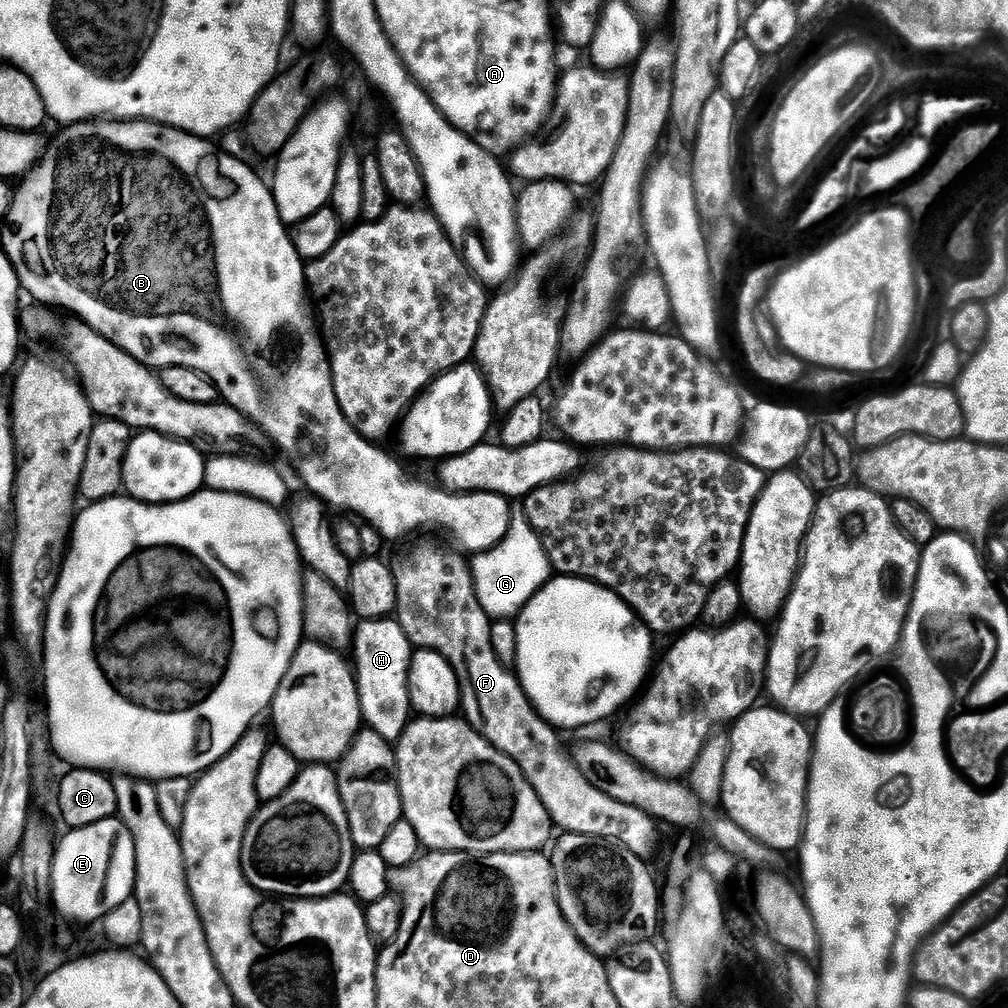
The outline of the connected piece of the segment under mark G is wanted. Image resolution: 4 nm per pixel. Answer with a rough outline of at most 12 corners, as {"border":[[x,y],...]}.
{"border":[[528,515],[475,553],[476,597],[490,618],[515,617],[550,579]]}

